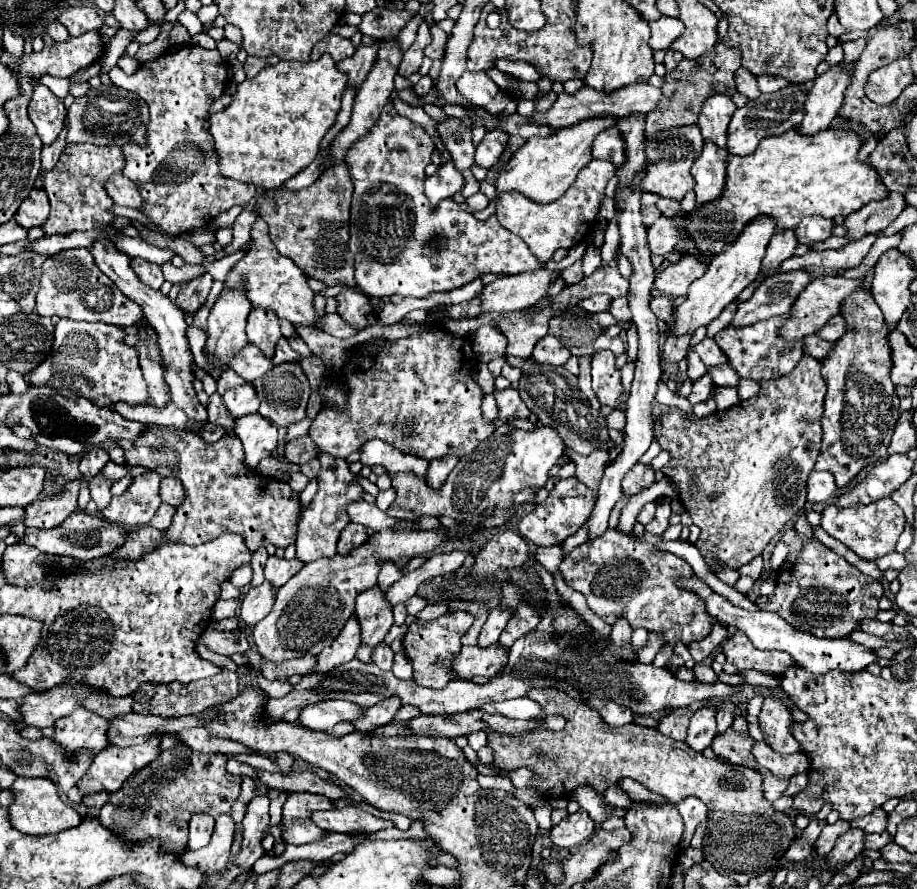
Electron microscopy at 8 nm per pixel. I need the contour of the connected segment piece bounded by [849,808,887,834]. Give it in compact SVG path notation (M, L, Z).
M877 808L875 812L871 812L869 816L863 816L863 818L857 818L857 820L851 820L851 828L859 828L863 830L865 834L871 834L871 832L883 832L885 830L885 818L887 814Z

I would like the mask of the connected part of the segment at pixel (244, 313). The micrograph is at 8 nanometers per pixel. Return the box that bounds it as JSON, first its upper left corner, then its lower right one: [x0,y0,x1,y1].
[205,288,251,366]

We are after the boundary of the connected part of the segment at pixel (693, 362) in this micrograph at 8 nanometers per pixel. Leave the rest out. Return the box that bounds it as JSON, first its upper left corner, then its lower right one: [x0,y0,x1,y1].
[687,352,707,380]

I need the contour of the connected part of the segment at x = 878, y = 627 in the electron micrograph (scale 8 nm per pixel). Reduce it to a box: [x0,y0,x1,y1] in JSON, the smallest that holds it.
[861,620,891,638]

